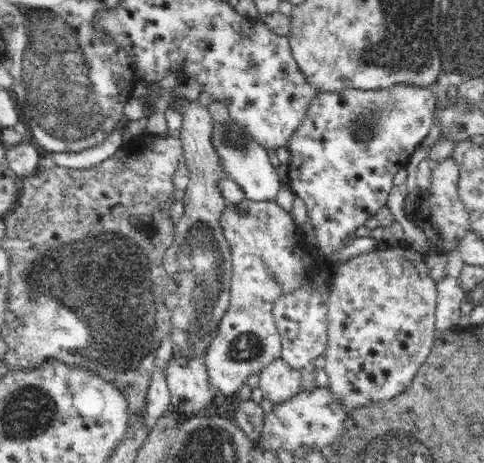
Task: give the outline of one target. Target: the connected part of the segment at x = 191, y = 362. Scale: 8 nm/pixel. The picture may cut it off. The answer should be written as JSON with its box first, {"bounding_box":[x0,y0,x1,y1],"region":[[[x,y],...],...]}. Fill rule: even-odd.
{"bounding_box":[166,353,215,418],"region":[[[172,353],[166,363],[166,382],[172,408],[184,418],[208,407],[215,396],[201,355],[188,359]]]}

